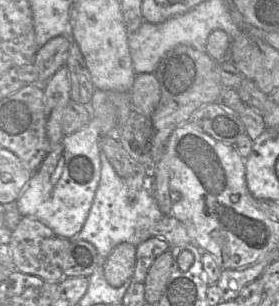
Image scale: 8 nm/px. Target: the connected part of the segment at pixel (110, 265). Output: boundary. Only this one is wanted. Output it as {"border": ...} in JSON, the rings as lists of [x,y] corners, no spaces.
{"border":[[[123,242],[117,245],[104,262],[104,276],[113,287],[130,281],[136,265],[136,246]]]}

